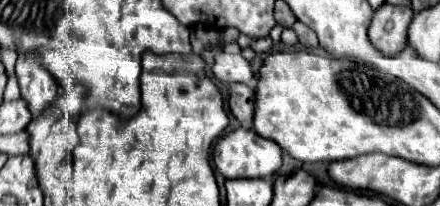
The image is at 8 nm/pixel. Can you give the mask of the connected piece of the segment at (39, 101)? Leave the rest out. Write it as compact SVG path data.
M19 54L17 82L21 88L21 96L27 102L33 118L39 118L39 110L45 110L47 106L51 106L59 90L55 78L41 68L35 56L29 56L29 54Z

